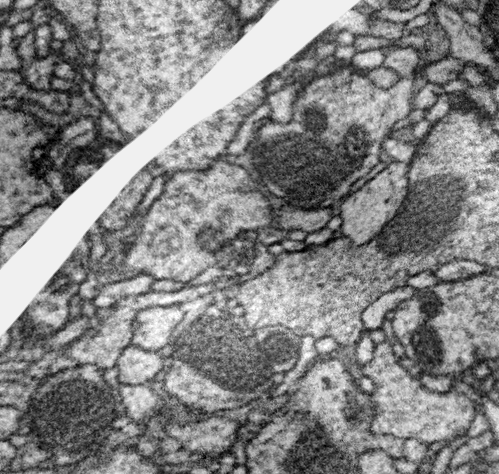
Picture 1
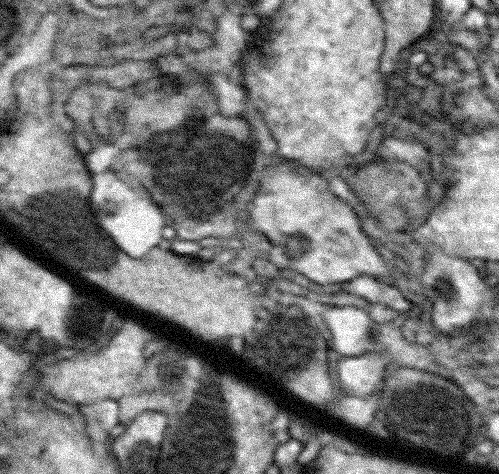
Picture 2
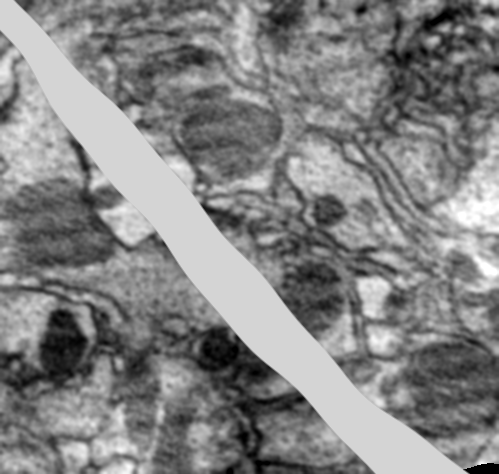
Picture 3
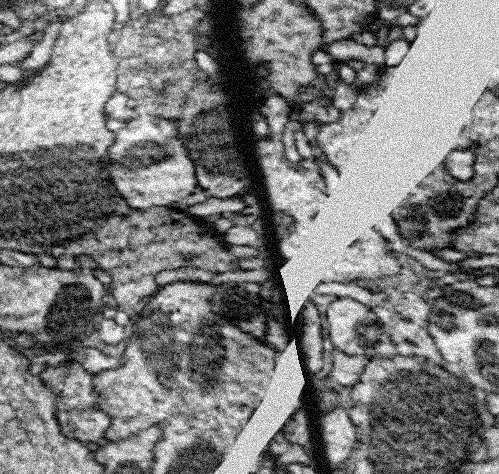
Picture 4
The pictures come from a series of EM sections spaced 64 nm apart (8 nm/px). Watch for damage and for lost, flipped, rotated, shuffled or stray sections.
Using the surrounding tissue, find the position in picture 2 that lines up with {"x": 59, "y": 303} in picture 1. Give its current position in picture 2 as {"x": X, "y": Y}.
{"x": 443, "y": 308}

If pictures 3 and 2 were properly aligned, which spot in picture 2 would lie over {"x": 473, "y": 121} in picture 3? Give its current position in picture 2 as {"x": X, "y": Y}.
{"x": 459, "y": 139}

